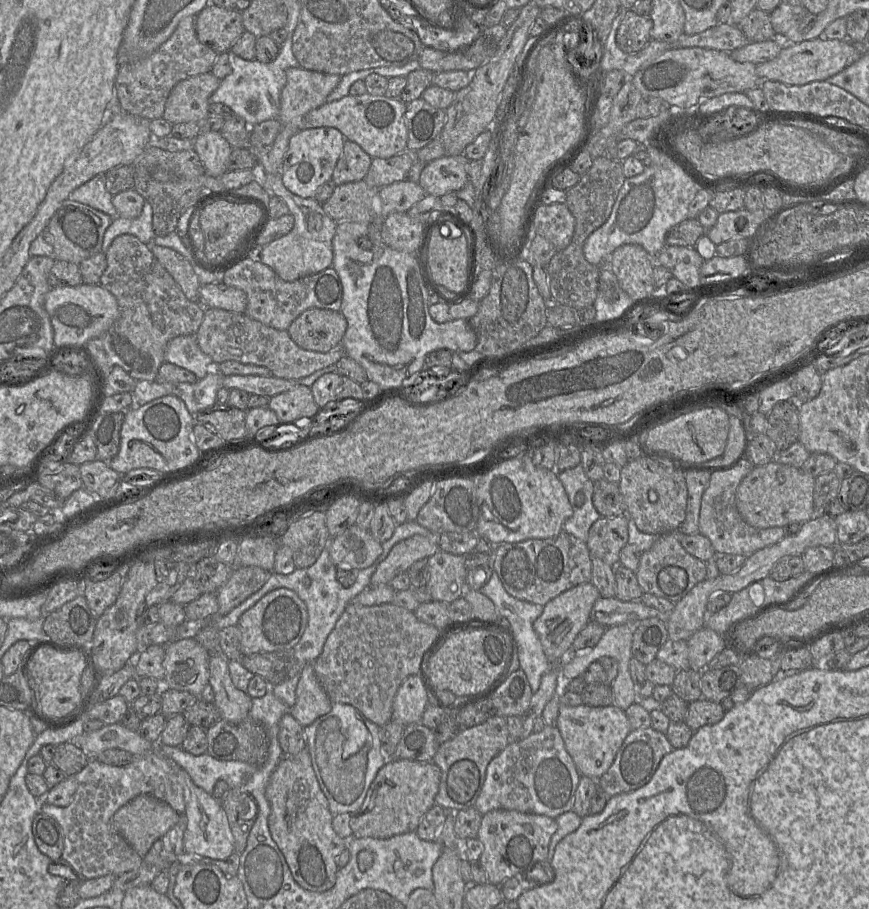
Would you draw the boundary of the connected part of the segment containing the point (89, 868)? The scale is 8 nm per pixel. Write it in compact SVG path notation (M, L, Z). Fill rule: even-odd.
M154 744L151 753L134 755L132 762L126 766L108 765L95 758L89 758L87 765L74 775L77 788L68 806L54 806L40 800L40 811L53 817L61 826L64 834L62 859L70 864L79 878L93 879L108 874L118 877L142 864L143 858L111 825L111 818L114 813L136 796L140 794L152 795L168 803L178 814L183 815L185 813L184 788L173 771L173 764L176 763L164 755L159 744Z

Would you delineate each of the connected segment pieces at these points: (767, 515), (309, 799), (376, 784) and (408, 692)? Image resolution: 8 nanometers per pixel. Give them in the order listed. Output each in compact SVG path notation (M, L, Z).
M775 460L763 466L755 466L741 481L736 490L736 507L742 519L755 528L786 527L792 523L805 523L815 516L814 486L816 478L791 465Z
M307 748L296 755L283 756L270 776L265 794L270 804L270 834L281 850L295 881L305 890L313 892L324 892L332 888L338 870L336 858L346 848L346 842L333 829L333 816L328 800L319 786Z
M389 758L377 772L362 806L351 814L350 828L356 838L389 838L415 832L420 821L435 805L441 771L433 762Z
M408 676L398 688L393 700L392 719L403 725L421 722L425 708L428 705L428 694L422 678Z

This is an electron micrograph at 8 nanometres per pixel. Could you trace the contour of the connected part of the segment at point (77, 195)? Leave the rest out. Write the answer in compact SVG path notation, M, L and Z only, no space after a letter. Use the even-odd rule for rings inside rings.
M104 173L96 175L76 188L68 198L104 212L112 217L113 220L119 217L113 205L113 195L106 189Z

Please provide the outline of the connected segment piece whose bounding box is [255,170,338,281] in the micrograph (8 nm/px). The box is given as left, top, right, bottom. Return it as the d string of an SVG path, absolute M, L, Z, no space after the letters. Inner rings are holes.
M261 170L260 175L262 175L262 186L271 195L284 200L294 217L294 226L287 235L265 245L255 256L285 281L295 281L331 267L333 262L332 240L338 223L324 211L322 204L315 198L302 198L290 192L283 185L280 173L267 174Z

